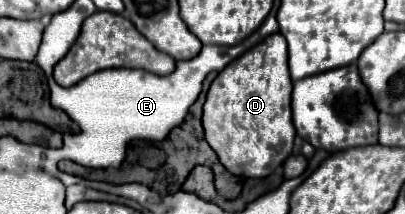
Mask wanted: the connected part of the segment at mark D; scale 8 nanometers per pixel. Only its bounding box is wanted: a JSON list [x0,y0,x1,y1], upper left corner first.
[203,32,295,178]

